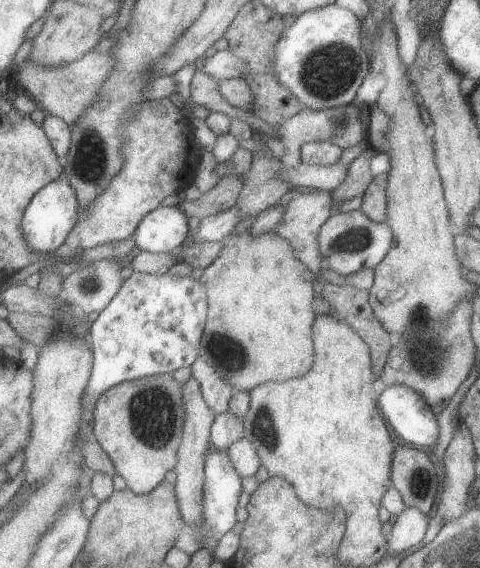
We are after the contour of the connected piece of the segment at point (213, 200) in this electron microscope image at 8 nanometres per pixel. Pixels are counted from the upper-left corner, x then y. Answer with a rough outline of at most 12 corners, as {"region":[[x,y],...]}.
{"region":[[223,176],[211,191],[179,206],[202,221],[235,207],[241,176]]}

